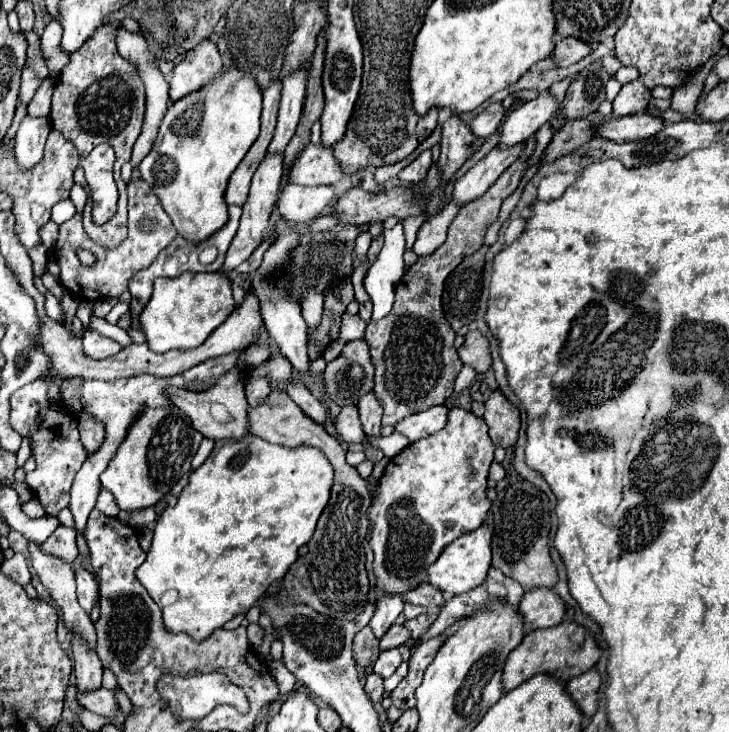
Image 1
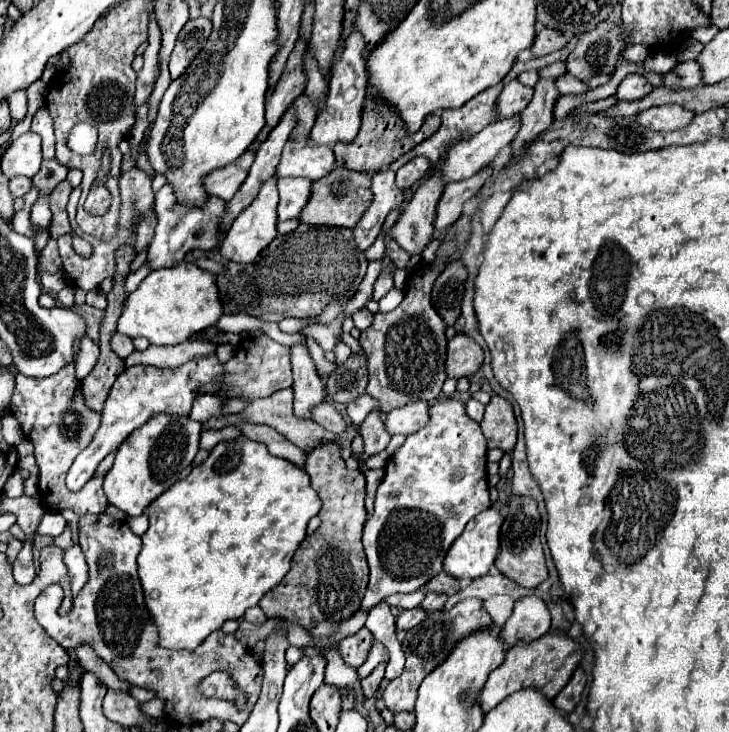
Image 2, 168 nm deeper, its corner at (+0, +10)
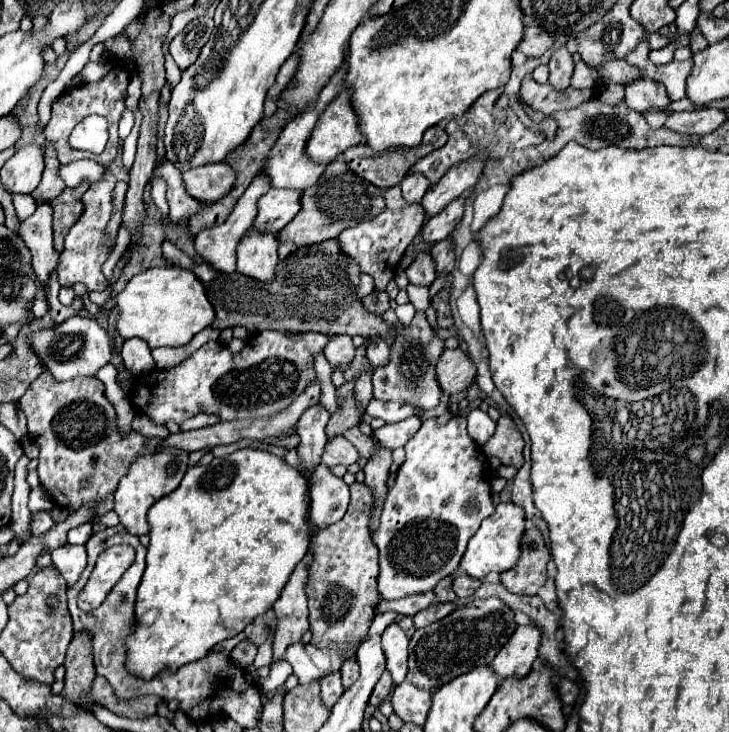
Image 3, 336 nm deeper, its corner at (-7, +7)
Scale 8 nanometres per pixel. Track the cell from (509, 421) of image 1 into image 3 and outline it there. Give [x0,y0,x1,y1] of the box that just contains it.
[483,415,523,469]

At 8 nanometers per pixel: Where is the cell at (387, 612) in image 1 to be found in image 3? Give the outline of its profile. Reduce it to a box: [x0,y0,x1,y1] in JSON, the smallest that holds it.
[383,623,409,685]

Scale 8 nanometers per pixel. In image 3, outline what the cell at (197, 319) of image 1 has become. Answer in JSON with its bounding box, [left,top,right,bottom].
[113,267,211,349]

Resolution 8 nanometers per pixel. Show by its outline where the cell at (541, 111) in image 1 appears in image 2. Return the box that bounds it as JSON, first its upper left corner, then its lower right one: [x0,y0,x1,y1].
[444,116,520,182]

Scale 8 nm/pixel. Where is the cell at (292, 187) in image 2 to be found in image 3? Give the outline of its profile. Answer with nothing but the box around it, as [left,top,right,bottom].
[253,189,301,235]

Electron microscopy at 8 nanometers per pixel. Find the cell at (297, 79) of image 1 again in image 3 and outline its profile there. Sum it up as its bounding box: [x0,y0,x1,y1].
[195,177,271,273]

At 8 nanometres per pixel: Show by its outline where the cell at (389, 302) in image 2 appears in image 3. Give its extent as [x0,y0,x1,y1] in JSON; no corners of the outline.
[395,303,415,325]

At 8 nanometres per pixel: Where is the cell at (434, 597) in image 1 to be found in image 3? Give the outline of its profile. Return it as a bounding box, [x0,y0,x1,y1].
[453,575,481,599]

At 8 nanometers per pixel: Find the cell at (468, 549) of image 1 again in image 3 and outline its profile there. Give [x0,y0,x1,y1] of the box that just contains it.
[461,503,525,579]

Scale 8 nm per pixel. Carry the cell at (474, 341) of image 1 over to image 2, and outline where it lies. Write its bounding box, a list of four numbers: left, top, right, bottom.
[446,332,484,378]

